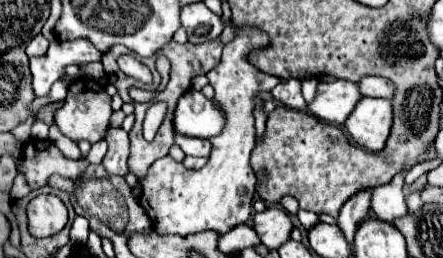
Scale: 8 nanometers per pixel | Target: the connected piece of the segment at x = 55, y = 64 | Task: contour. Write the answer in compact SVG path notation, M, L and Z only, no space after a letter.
M53 39L45 55L31 57L31 75L33 75L33 91L37 97L49 93L51 85L65 75L67 65L85 65L101 60L101 52L89 39L75 41L59 41Z

